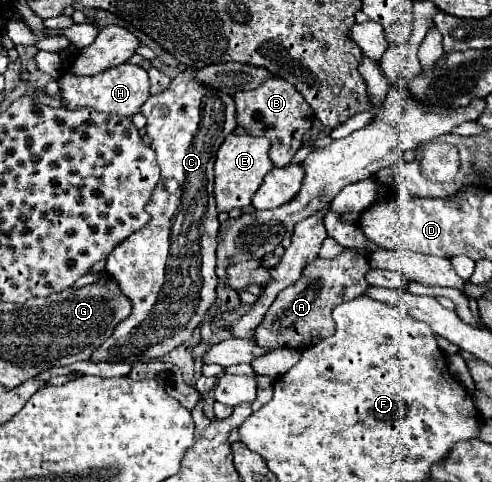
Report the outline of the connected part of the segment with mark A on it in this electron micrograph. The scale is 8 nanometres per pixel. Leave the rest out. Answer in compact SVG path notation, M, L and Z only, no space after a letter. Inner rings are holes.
M344 247L344 251L334 259L314 259L292 287L278 293L262 323L256 327L256 343L262 347L292 347L308 349L314 343L334 335L336 325L330 311L342 303L364 293L368 287L364 275L368 271L366 255L358 253L354 247Z

